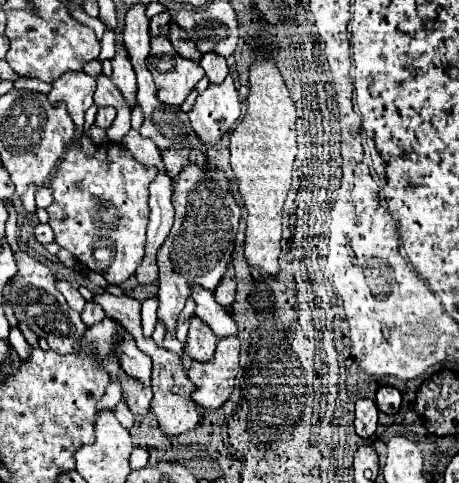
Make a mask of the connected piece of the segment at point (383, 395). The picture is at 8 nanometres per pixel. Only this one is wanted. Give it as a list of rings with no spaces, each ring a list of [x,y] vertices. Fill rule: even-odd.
[[[380,386],[376,390],[376,404],[384,414],[394,414],[400,408],[402,396],[394,386]]]

